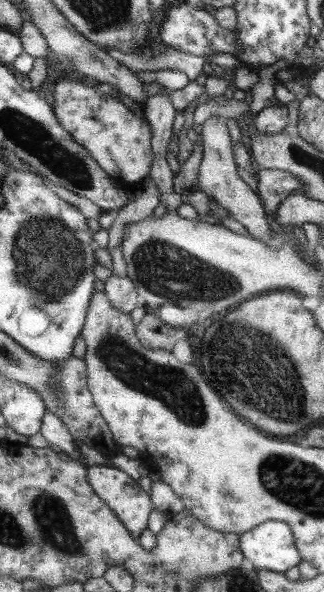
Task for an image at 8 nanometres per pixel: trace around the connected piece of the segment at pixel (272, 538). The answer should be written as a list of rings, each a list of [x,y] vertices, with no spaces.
[[[266,521],[239,534],[239,549],[255,571],[266,569],[283,574],[302,560],[290,526],[280,521]]]

